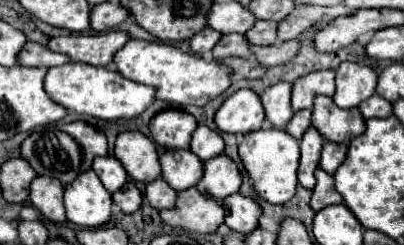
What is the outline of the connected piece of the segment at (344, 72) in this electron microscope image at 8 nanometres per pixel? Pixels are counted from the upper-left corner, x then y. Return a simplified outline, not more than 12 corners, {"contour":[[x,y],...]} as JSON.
{"contour":[[343,62],[333,100],[355,108],[375,94],[371,66]]}

